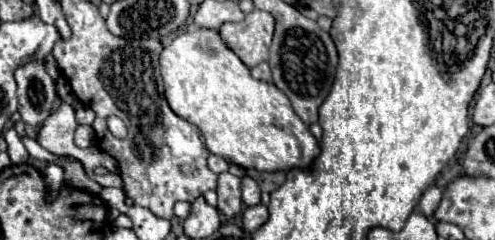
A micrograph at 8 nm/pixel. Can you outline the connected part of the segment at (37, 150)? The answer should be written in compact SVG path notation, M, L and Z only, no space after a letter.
M23 136L23 138L21 138L21 142L25 144L25 148L27 148L29 156L33 156L33 158L37 158L37 160L45 160L45 162L57 162L59 158L63 158L63 156L57 156L57 154L47 152L43 146L39 146L39 142L37 142L37 140L31 140L31 138L27 138L27 136Z

